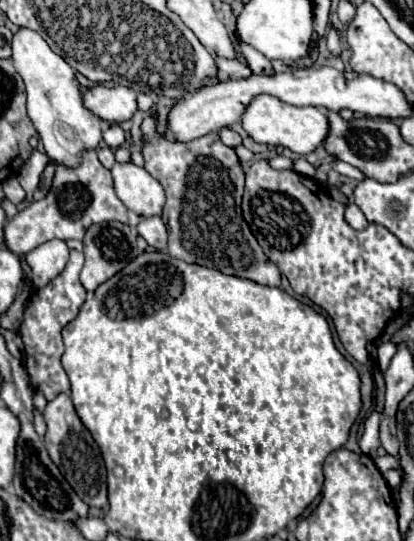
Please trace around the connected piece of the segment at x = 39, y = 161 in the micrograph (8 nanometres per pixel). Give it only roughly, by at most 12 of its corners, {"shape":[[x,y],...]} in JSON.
{"shape":[[35,150],[19,170],[26,197],[17,206],[23,210],[33,201],[47,154]]}

